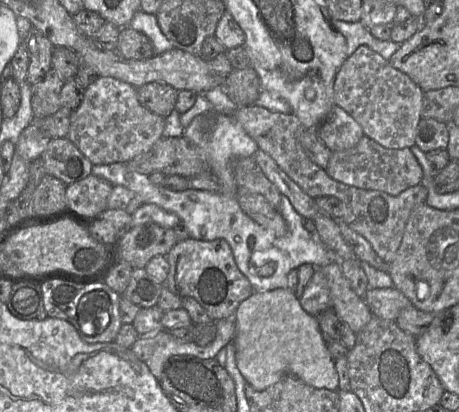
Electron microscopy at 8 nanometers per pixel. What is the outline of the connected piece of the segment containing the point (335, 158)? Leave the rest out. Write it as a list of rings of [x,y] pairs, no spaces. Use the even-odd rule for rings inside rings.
[[[364,135],[352,148],[332,152],[325,168],[336,181],[364,190],[377,190],[397,196],[408,188],[419,185],[423,170],[410,148],[388,149]]]

